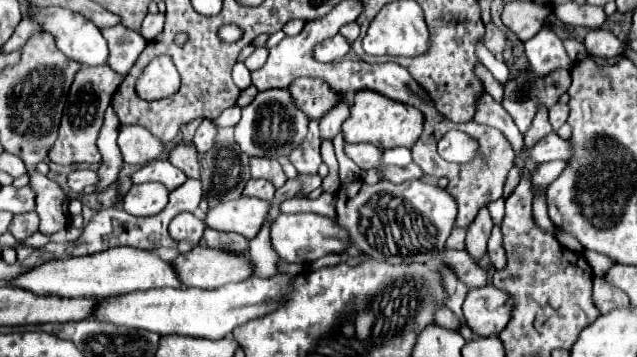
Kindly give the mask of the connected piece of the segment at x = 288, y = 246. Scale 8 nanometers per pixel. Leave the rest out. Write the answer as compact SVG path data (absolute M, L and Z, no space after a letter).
M279 214L271 224L271 244L283 262L301 262L309 264L329 252L343 254L351 238L341 226L319 214Z

